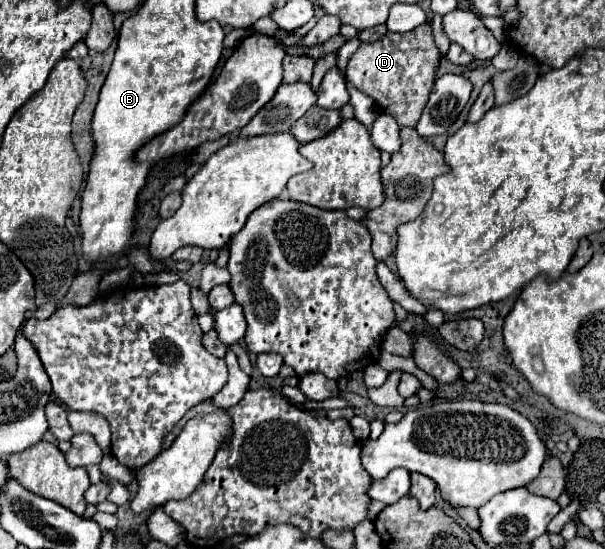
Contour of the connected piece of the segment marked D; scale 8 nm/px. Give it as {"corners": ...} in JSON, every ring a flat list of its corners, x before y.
{"corners":[[422,24,412,32,406,34,386,32,380,40,362,44,348,60,346,80,354,88,370,96,382,108,382,112,394,116,400,126,414,128,420,120,422,110,426,108,428,94,436,82,440,62,442,52,434,42,432,26]]}

